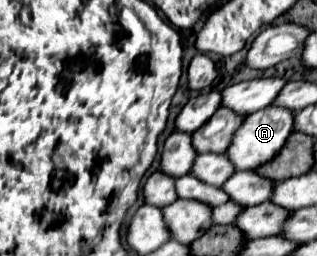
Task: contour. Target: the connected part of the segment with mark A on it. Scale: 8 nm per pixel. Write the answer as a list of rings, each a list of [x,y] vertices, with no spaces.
[[[268,106],[266,110],[258,110],[254,114],[250,114],[246,118],[246,122],[238,128],[238,132],[232,138],[230,148],[226,150],[226,154],[230,158],[234,158],[234,164],[238,164],[238,170],[246,170],[246,168],[260,168],[268,162],[272,162],[280,150],[284,148],[284,144],[288,142],[290,134],[294,134],[294,118],[298,112],[288,110],[284,106]]]

